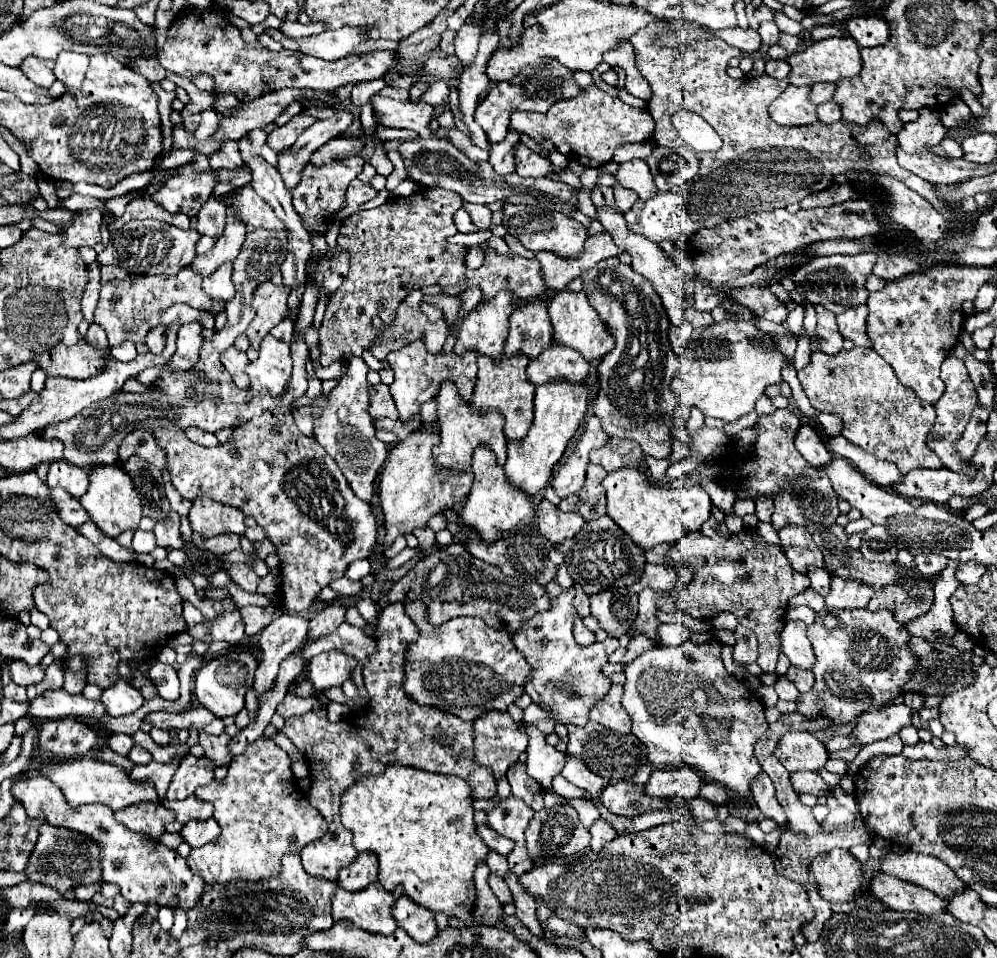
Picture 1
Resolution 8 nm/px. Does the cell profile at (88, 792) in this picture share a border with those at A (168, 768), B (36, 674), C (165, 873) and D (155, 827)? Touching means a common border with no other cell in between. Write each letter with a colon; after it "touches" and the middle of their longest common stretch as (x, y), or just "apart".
A: touches (147, 779)
B: apart
C: touches (76, 805)
D: touches (137, 803)

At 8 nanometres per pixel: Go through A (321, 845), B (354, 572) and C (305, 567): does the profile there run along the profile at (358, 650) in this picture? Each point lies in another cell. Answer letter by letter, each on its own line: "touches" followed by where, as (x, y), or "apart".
A: touches (374, 652)
B: apart
C: apart

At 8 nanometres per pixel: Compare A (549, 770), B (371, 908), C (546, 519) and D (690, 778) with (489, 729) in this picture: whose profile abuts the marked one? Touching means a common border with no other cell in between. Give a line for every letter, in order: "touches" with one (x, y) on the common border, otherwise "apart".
A: touches (527, 736)
B: apart
C: apart
D: apart

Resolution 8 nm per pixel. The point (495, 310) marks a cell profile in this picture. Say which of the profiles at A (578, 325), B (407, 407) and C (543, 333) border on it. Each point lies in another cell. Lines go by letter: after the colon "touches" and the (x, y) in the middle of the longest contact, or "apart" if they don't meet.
A: apart
B: touches (466, 352)
C: touches (508, 329)

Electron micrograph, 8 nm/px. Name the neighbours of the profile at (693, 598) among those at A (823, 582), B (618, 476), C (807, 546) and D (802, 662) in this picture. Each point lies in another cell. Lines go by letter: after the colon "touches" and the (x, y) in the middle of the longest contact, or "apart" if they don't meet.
A: touches (809, 580)
B: touches (688, 533)
C: touches (789, 563)
D: touches (780, 636)

